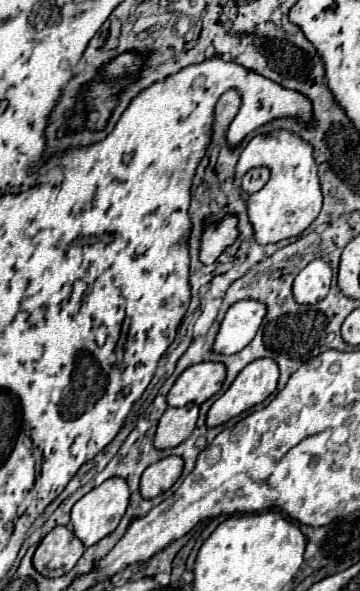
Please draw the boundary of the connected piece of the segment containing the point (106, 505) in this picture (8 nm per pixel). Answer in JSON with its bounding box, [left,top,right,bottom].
[71,478,129,548]

